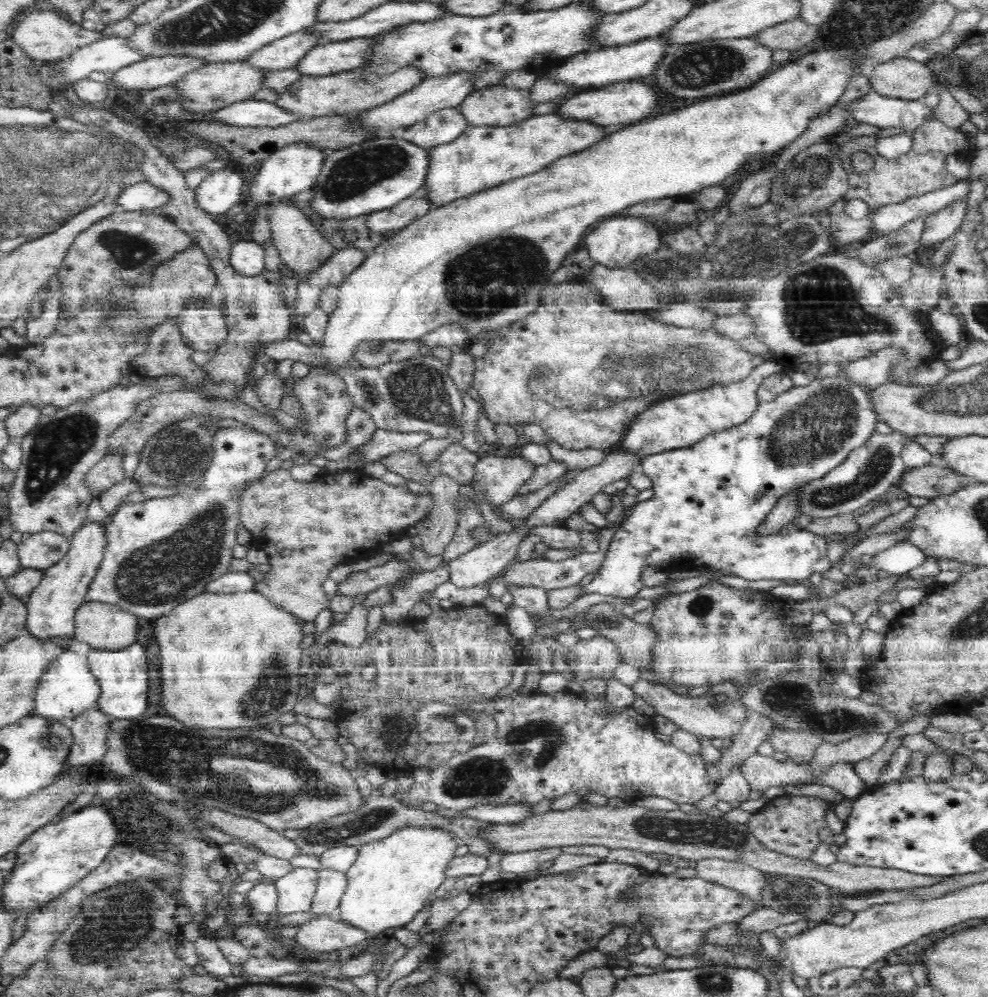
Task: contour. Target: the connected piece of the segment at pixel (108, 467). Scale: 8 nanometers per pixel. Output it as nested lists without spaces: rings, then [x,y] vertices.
[[[107,454],[92,470],[86,479],[86,486],[94,497],[99,497],[111,486],[121,483],[126,479],[122,466],[124,456],[119,454]]]

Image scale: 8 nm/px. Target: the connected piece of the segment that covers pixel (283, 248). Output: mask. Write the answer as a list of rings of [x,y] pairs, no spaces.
[[[292,197],[286,198],[286,201],[274,202],[268,206],[268,221],[272,229],[272,242],[288,268],[290,274],[294,274],[298,280],[304,280],[308,274],[318,270],[324,262],[329,261],[336,255],[336,248],[319,233],[316,226],[302,212],[296,204],[293,204]]]

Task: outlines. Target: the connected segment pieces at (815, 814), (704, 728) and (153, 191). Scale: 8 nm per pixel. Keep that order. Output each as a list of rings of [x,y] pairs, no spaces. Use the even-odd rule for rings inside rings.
[[[785,795],[768,800],[767,805],[753,814],[750,821],[745,824],[750,828],[751,834],[763,844],[766,848],[772,851],[778,851],[780,854],[790,855],[803,859],[810,859],[816,851],[816,848],[822,844],[819,838],[819,830],[828,827],[826,822],[826,804],[834,807],[832,803],[814,796],[792,796]]]
[[[638,679],[631,688],[635,696],[643,698],[660,716],[678,724],[684,731],[691,732],[697,737],[732,738],[748,718],[750,711],[739,700],[734,700],[724,693],[710,694],[708,691],[698,697],[674,694],[665,686],[650,683],[646,679]]]
[[[149,181],[130,183],[122,188],[116,188],[115,204],[121,210],[143,211],[165,207],[170,200],[170,195],[156,188]]]

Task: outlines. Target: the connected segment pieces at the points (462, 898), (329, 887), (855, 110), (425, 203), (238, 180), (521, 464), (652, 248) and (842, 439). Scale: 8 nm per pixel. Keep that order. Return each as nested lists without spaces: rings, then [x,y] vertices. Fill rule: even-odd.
[[[468,890],[450,900],[434,898],[430,916],[426,920],[423,931],[435,931],[450,924],[463,910],[466,910],[466,907],[470,904],[471,894]]]
[[[319,868],[319,882],[309,910],[311,918],[335,916],[347,884],[346,873],[330,868]]]
[[[874,90],[855,100],[847,110],[851,120],[873,124],[880,129],[902,125],[907,131],[916,130],[932,113],[920,99],[906,101],[888,98]]]
[[[420,194],[406,198],[387,208],[386,210],[377,210],[367,215],[366,224],[372,232],[384,234],[390,230],[405,229],[418,218],[422,218],[432,208],[427,198]]]
[[[222,169],[203,178],[195,188],[194,201],[203,212],[222,214],[240,202],[242,188],[244,179],[240,169]]]
[[[505,455],[481,456],[474,465],[472,482],[482,487],[485,498],[491,504],[504,504],[512,500],[534,476],[538,466],[523,457],[505,458]]]
[[[610,216],[608,220],[602,220],[602,224],[596,230],[591,230],[590,234],[587,234],[583,240],[583,246],[588,248],[590,258],[598,265],[626,269],[626,266],[637,262],[641,257],[649,257],[650,254],[657,253],[665,243],[662,242],[660,230],[642,218]]]
[[[842,370],[837,375],[826,377],[824,379],[814,378],[805,386],[790,385],[790,390],[778,395],[772,402],[765,402],[758,406],[754,414],[746,419],[746,422],[738,423],[736,426],[731,426],[726,430],[721,430],[709,435],[706,435],[702,440],[695,442],[691,447],[682,447],[681,449],[669,450],[666,452],[646,455],[646,458],[640,462],[644,469],[644,474],[652,481],[652,492],[645,495],[638,503],[632,503],[632,511],[630,516],[620,525],[620,528],[613,534],[609,544],[609,549],[605,554],[604,562],[599,568],[598,573],[594,575],[592,581],[583,587],[580,596],[598,592],[620,598],[633,597],[642,588],[643,582],[640,580],[642,570],[648,566],[655,566],[664,572],[682,572],[682,570],[702,570],[702,568],[721,568],[732,572],[733,575],[742,576],[746,580],[810,580],[812,576],[816,576],[818,572],[826,572],[833,562],[826,555],[826,541],[824,537],[814,534],[808,530],[796,531],[792,525],[788,525],[778,534],[758,535],[758,526],[766,520],[766,516],[774,508],[774,505],[787,492],[804,486],[811,480],[822,478],[827,473],[830,473],[834,468],[842,465],[846,461],[847,454],[851,450],[862,446],[866,439],[874,432],[874,425],[880,421],[877,417],[877,412],[872,403],[872,389],[868,386],[857,386],[855,382],[849,382],[847,378],[841,376]]]

